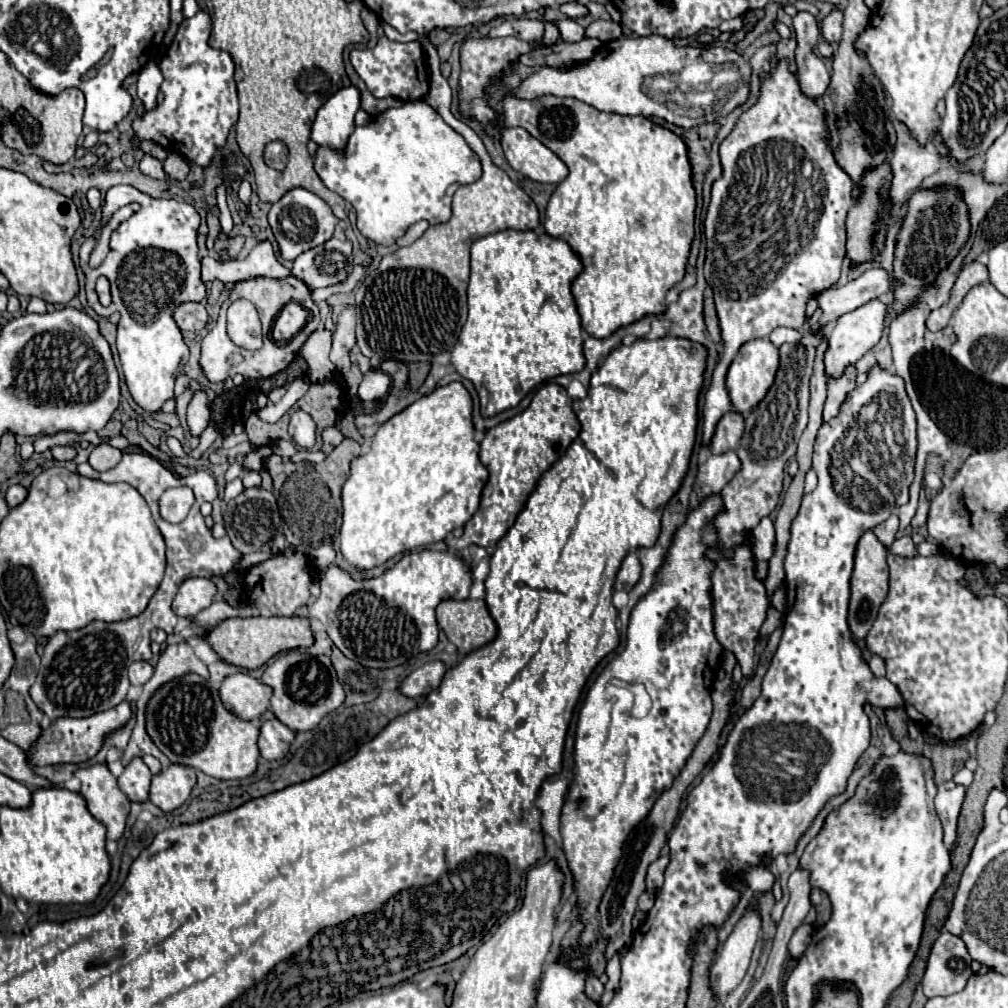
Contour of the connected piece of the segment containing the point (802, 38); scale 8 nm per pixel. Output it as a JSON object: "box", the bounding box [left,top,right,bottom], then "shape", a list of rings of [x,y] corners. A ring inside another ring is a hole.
{"box":[793,12,819,46],"shape":[[[799,12],[793,18],[793,30],[795,30],[797,42],[801,42],[803,46],[813,46],[817,42],[819,24],[817,24],[817,20],[809,12]]]}

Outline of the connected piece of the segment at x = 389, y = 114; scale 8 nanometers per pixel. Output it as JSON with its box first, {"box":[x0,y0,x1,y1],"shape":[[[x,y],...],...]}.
{"box":[315,100,481,246],"shape":[[[425,100],[385,110],[377,120],[355,128],[347,150],[341,154],[319,146],[315,170],[329,190],[353,204],[359,232],[383,246],[393,244],[419,220],[447,222],[451,196],[459,184],[471,184],[481,176],[477,154]]]}

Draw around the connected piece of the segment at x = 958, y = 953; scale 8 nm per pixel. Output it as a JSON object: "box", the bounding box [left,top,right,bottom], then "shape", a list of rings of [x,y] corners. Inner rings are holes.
{"box":[923,928,971,998],"shape":[[[943,928],[927,960],[923,976],[925,996],[933,998],[955,994],[965,988],[971,974],[971,956],[965,942]]]}

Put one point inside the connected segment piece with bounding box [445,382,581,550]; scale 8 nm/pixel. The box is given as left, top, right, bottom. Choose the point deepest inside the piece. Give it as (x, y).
(517, 452)

